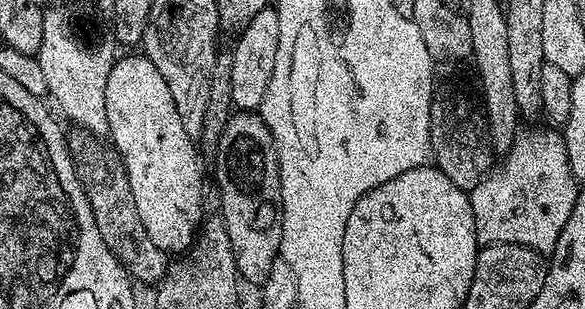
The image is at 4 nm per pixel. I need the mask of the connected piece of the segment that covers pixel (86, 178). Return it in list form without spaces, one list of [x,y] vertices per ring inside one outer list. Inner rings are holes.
[[[80,129],[73,131],[73,135],[67,136],[68,149],[72,153],[73,163],[79,168],[80,182],[84,184],[84,191],[88,194],[90,209],[94,213],[98,233],[102,233],[102,241],[106,241],[110,253],[114,253],[114,257],[137,284],[159,284],[168,272],[170,259],[162,249],[154,245],[154,241],[150,241],[150,233],[146,233],[146,225],[142,225],[142,217],[138,217],[138,205],[134,205],[130,181],[127,177],[112,179],[112,167],[108,164],[109,148],[104,148],[96,140],[99,138]]]

